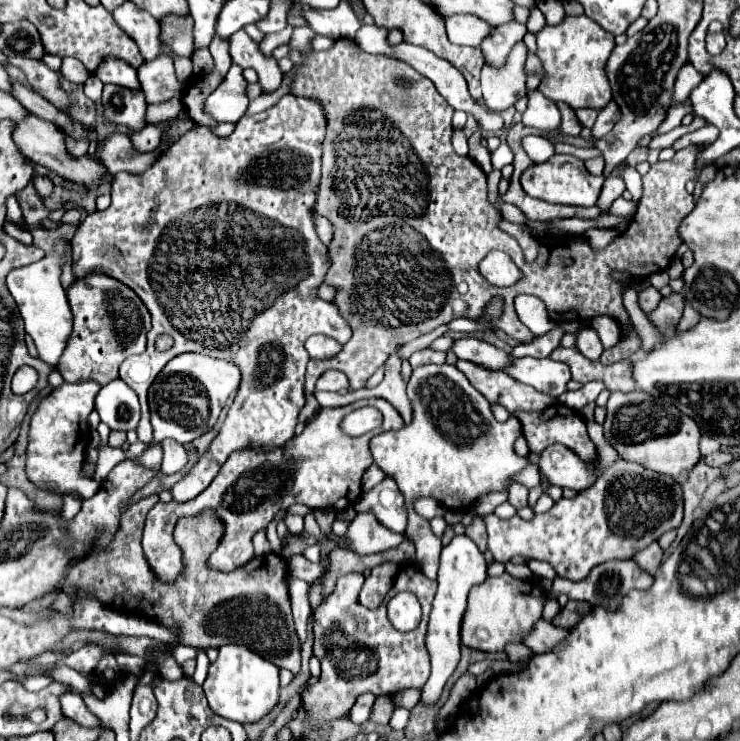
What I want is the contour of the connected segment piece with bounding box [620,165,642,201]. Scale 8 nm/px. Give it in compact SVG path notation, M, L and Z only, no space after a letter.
M626 165L626 167L622 169L620 177L624 179L626 189L634 195L634 201L638 201L638 199L640 199L640 195L642 195L642 181L640 181L640 173L638 173L634 167Z

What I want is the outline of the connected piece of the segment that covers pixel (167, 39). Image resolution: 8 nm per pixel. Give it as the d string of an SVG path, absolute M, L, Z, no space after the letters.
M190 13L166 15L160 21L161 40L174 54L190 59L194 53L194 19Z

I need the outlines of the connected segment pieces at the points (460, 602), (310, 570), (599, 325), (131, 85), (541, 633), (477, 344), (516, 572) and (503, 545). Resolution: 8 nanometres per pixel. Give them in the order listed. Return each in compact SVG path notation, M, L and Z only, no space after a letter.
M458 535L450 541L450 545L442 547L442 559L438 569L438 593L432 603L432 613L426 631L426 649L432 659L432 675L428 683L422 687L420 703L424 707L430 707L440 699L446 681L450 679L460 661L460 625L466 613L466 599L470 589L480 585L484 579L486 579L484 555L468 535Z
M294 555L288 559L288 571L290 575L304 579L306 583L312 583L314 579L320 577L322 573L322 565L320 563L310 563L304 555Z
M594 317L590 325L598 333L604 349L616 345L616 341L620 339L620 325L612 317Z
M106 59L106 63L102 63L102 71L98 71L96 77L102 83L120 85L130 91L140 91L140 81L136 77L136 69L130 67L122 59Z
M540 619L534 625L534 631L524 639L524 645L528 645L534 653L546 653L552 647L560 645L568 633L570 633L570 629L562 629L562 627L556 627L552 623Z
M476 337L456 339L452 343L452 353L458 359L466 359L466 361L490 367L490 369L500 369L502 371L508 365L508 355L502 349L498 349L498 347L494 347L486 341L480 341Z
M508 563L506 565L506 571L512 575L512 577L518 577L518 579L532 579L532 571L528 569L528 565L512 565Z
M620 459L610 467L610 471L604 471L592 487L580 491L574 499L556 501L550 511L536 515L532 521L524 521L520 517L498 519L496 515L486 515L484 521L488 527L488 549L492 551L496 561L508 563L514 555L538 559L550 563L560 577L580 581L596 565L610 559L632 559L640 549L660 539L662 533L676 529L682 521L682 489L668 475L654 473L638 463Z

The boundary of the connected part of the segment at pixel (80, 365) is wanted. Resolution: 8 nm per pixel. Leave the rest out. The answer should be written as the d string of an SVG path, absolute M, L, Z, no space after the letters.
M104 273L74 279L66 289L66 295L74 313L74 329L56 369L66 383L96 381L104 387L118 379L118 367L126 357L144 353L146 333L150 331L150 313L128 285Z

